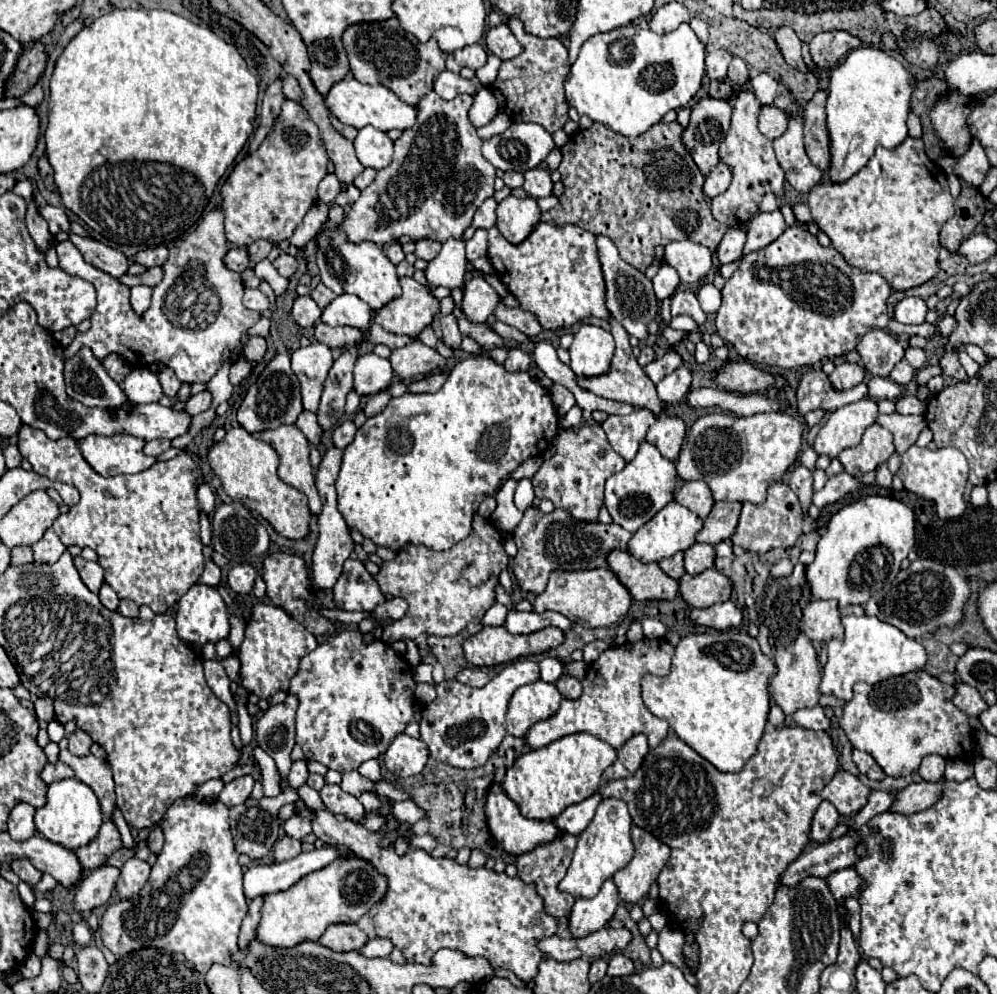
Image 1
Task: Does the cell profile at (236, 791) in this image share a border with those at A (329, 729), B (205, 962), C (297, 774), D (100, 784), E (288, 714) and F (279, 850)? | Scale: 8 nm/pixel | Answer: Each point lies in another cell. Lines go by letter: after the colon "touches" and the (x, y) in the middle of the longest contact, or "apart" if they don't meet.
A: apart
B: touches (223, 803)
C: apart
D: apart
E: apart
F: apart

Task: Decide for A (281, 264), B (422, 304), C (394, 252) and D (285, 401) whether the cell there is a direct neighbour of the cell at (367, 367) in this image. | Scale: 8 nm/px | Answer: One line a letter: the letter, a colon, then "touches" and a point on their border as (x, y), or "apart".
A: apart
B: apart
C: apart
D: apart

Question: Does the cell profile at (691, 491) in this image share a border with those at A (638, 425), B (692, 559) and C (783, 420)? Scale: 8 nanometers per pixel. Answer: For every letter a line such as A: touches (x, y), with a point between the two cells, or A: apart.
A: apart
B: apart
C: touches (706, 484)

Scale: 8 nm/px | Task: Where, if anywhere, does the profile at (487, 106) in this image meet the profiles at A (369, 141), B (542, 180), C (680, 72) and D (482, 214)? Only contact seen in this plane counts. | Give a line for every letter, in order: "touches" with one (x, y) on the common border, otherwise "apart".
A: apart
B: apart
C: apart
D: apart

